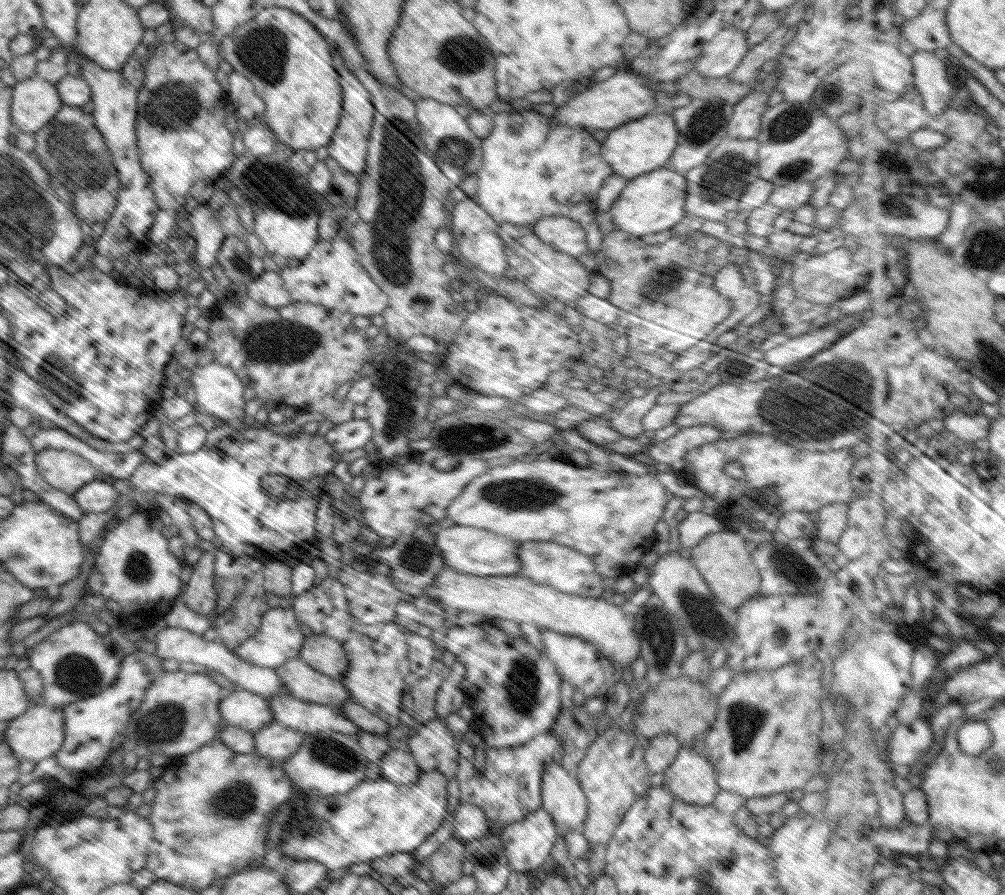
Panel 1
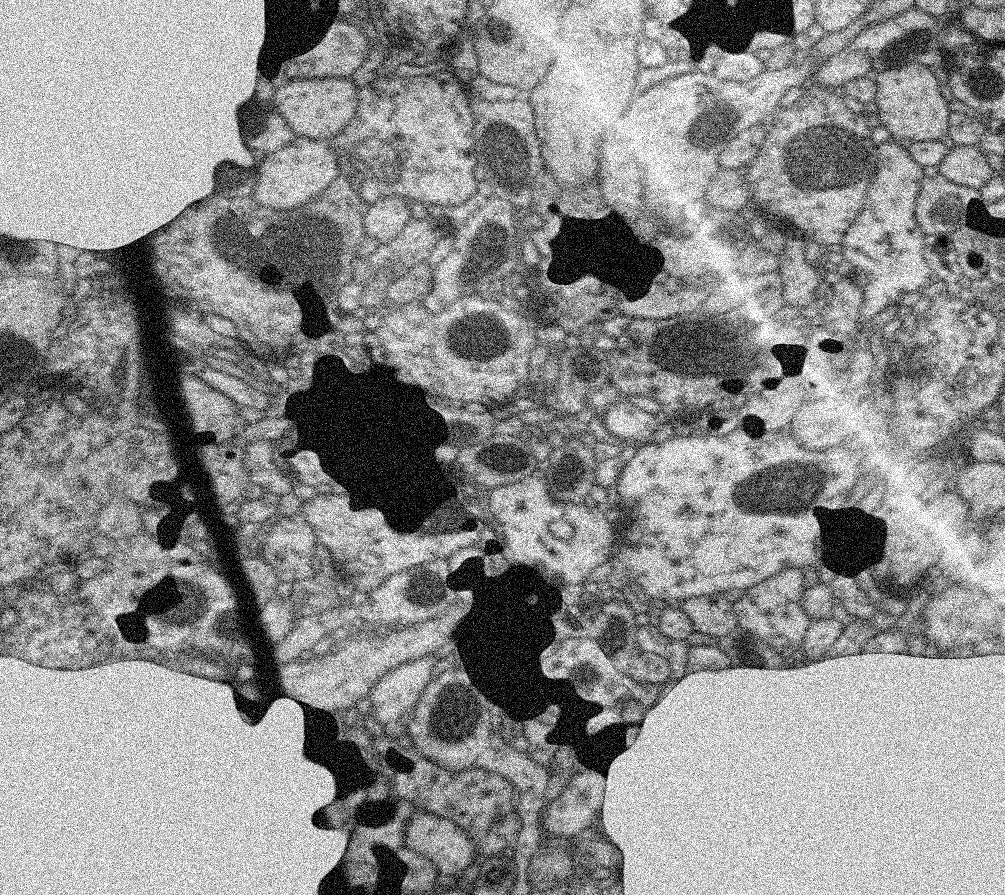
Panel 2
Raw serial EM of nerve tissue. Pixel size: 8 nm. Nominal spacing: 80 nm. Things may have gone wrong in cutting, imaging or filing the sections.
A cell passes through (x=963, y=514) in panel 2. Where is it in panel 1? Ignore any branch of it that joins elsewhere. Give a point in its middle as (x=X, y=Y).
(x=98, y=497)

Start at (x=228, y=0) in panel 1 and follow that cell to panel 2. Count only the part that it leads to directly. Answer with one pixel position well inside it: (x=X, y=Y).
(x=738, y=65)

